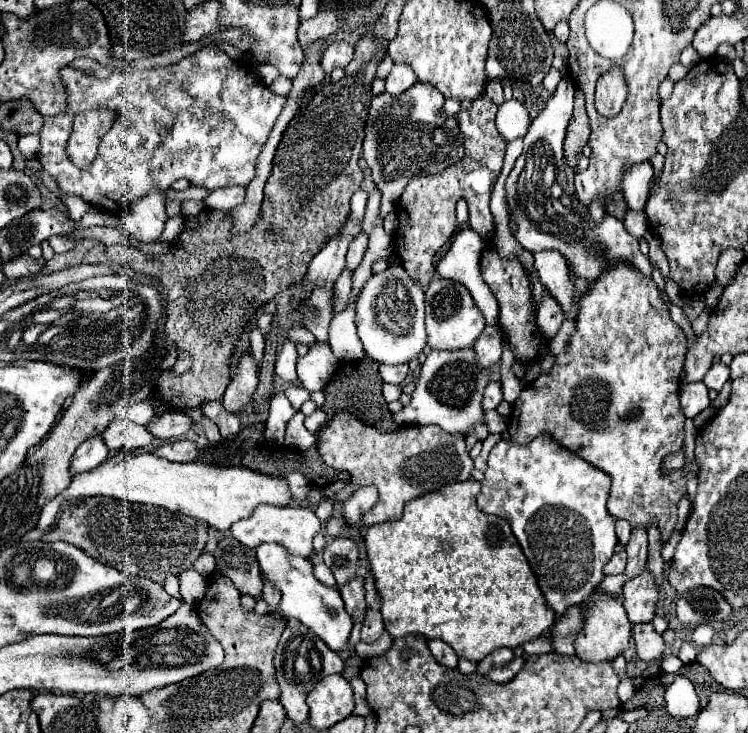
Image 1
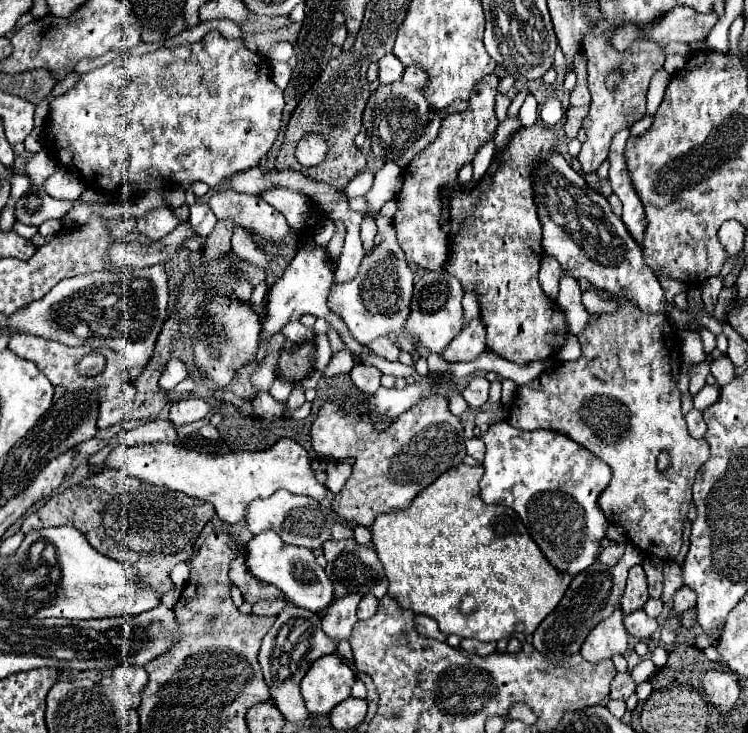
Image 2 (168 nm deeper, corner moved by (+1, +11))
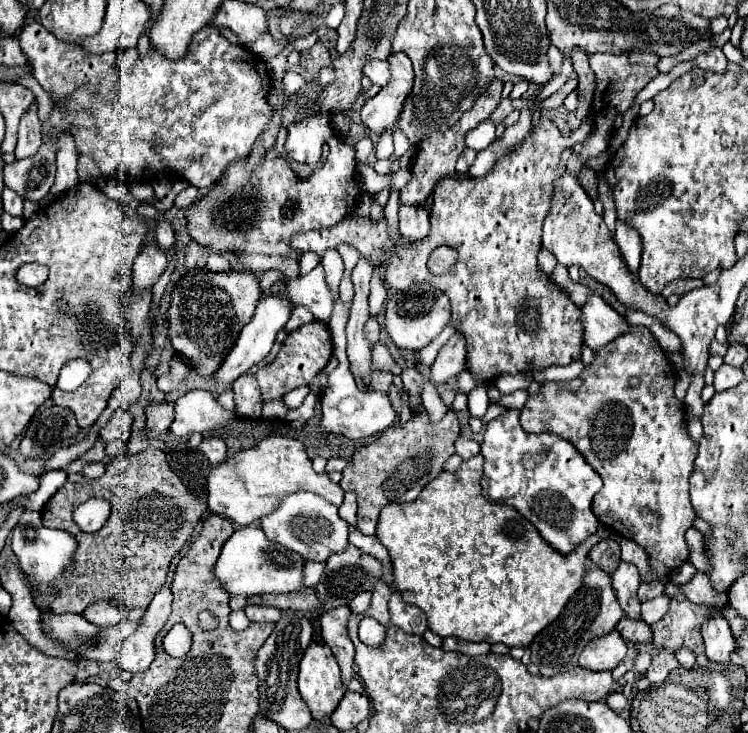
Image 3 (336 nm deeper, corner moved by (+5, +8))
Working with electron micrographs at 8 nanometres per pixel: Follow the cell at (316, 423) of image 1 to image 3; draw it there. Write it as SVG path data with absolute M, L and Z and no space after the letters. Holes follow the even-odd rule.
M277 399L277 401L269 401L263 405L263 417L265 419L285 419L287 415L287 405L283 403L283 399Z

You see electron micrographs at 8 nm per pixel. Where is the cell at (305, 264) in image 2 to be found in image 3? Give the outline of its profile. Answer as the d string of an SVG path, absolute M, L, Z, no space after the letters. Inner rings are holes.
M267 295L267 297L263 297L263 299L257 303L257 309L255 309L255 315L253 315L251 323L243 327L243 331L239 333L239 339L237 339L235 347L229 351L225 363L221 365L221 371L217 371L217 375L215 375L217 383L221 383L221 385L233 383L237 377L245 375L253 365L257 365L259 361L263 361L265 355L271 351L271 347L273 347L273 343L275 343L275 335L277 335L277 333L285 327L285 323L289 321L293 307L295 307L295 305L293 305L285 295Z

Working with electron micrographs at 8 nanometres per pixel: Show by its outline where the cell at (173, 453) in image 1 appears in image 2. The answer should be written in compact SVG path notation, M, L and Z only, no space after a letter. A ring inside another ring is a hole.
M151 420L135 430L131 430L131 436L119 436L119 442L125 446L133 444L145 444L145 442L173 442L177 438L175 426L169 420Z

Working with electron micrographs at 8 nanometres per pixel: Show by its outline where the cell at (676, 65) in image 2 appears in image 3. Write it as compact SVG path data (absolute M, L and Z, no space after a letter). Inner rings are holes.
M711 47L703 53L699 53L695 59L693 59L693 65L695 67L701 67L701 69L707 69L707 71L725 71L725 65L727 65L727 57L723 55L723 51L719 47Z

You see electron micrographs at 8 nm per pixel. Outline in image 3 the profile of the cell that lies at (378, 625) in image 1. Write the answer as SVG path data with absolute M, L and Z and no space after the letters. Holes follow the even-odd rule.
M365 591L365 593L357 595L349 607L353 613L365 613L369 609L369 605L371 605L371 593Z

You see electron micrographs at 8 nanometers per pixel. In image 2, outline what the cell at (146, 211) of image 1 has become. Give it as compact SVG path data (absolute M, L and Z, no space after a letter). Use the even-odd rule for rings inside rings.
M167 206L151 210L143 218L137 218L139 232L145 234L153 242L157 242L157 240L165 238L169 232L173 232L177 228L177 224L179 224L179 220L175 218L175 214Z

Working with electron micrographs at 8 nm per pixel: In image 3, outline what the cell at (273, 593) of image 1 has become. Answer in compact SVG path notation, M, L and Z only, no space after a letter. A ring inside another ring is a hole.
M247 605L245 613L249 621L277 621L281 617L281 611L275 607L261 607L261 605Z

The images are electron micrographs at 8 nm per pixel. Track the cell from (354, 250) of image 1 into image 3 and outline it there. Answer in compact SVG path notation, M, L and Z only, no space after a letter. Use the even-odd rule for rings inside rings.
M345 275L345 277L343 277L343 281L341 281L339 289L341 289L341 301L349 305L349 303L351 303L351 299L353 299L353 281L351 281L351 277L349 277L349 275Z

